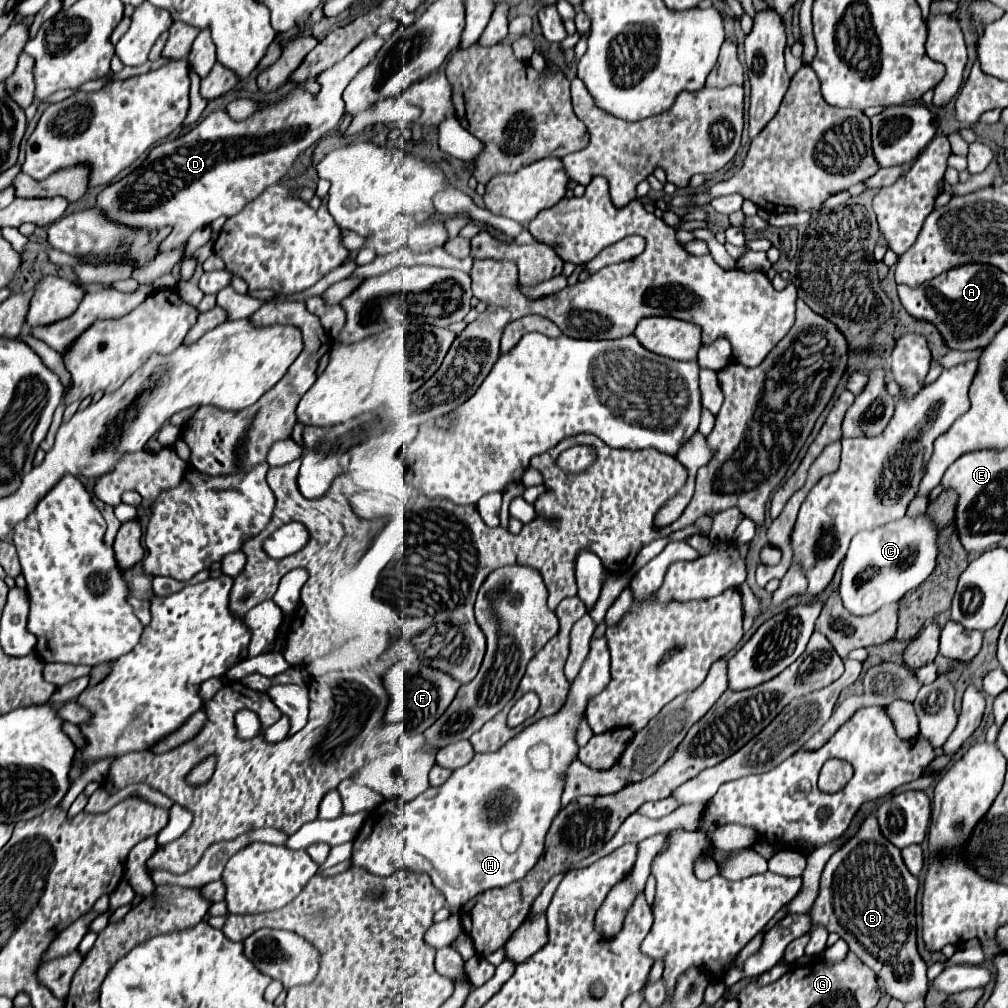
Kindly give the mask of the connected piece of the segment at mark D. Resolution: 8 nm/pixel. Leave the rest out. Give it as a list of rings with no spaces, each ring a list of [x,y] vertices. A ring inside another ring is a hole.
[[[371,35],[341,63],[325,69],[319,75],[319,95],[293,89],[281,103],[259,109],[245,121],[233,121],[225,111],[211,113],[187,135],[151,149],[139,169],[99,193],[97,207],[113,215],[119,223],[129,223],[129,227],[153,227],[153,231],[157,231],[157,227],[171,225],[173,231],[165,243],[161,243],[161,251],[185,245],[197,227],[213,223],[223,215],[237,215],[247,203],[257,199],[265,187],[275,185],[289,171],[299,153],[337,127],[343,115],[341,93],[357,71],[371,63],[381,45],[383,39]]]

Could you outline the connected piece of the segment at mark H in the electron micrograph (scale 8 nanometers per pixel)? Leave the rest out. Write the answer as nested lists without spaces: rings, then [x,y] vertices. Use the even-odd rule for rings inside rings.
[[[603,635],[591,641],[589,655],[583,661],[579,675],[571,683],[569,697],[557,715],[539,719],[537,723],[529,725],[495,753],[475,755],[467,765],[455,769],[447,779],[447,783],[443,783],[441,787],[429,787],[413,801],[397,805],[393,813],[385,813],[381,817],[379,815],[369,817],[353,843],[353,857],[351,857],[353,865],[363,867],[379,877],[387,877],[397,869],[427,873],[433,885],[445,895],[449,907],[465,905],[469,899],[473,899],[475,895],[487,889],[503,887],[523,879],[527,871],[539,861],[543,853],[545,833],[549,831],[553,817],[559,813],[565,771],[571,759],[577,757],[579,751],[575,743],[575,729],[579,721],[585,719],[585,703],[589,695],[597,695],[597,691],[603,691],[607,683],[609,683],[609,645],[607,645],[607,637]],[[507,831],[521,833],[519,847],[501,845],[501,839]]]

